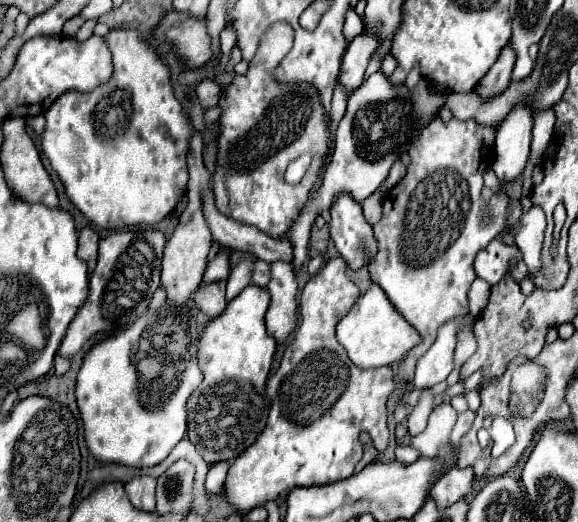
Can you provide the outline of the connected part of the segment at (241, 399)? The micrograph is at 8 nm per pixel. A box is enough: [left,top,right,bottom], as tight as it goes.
[188,288,276,464]

